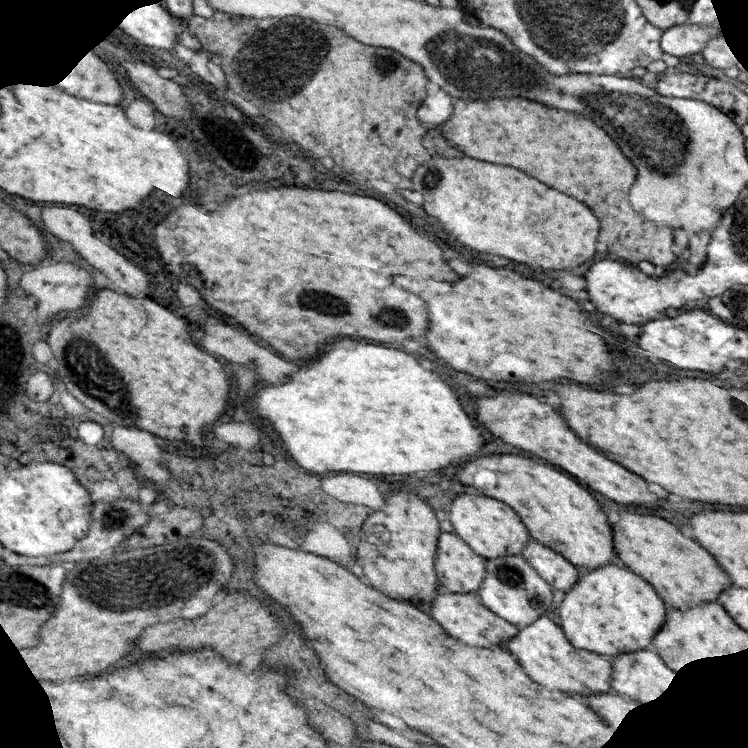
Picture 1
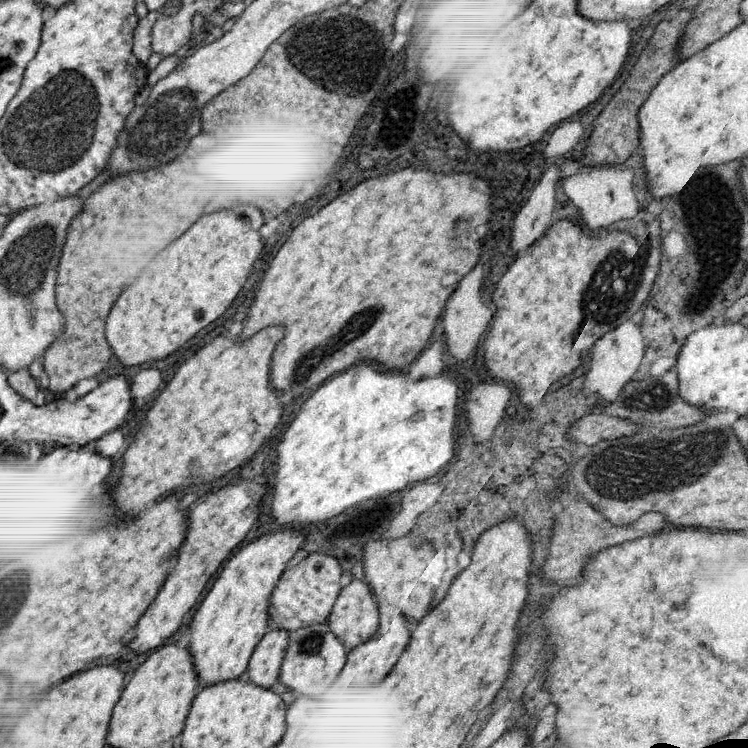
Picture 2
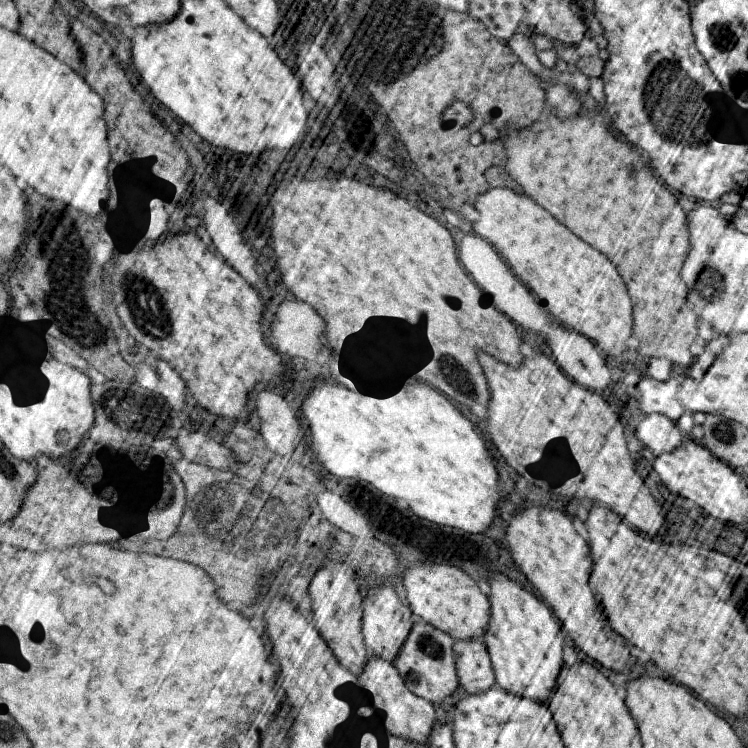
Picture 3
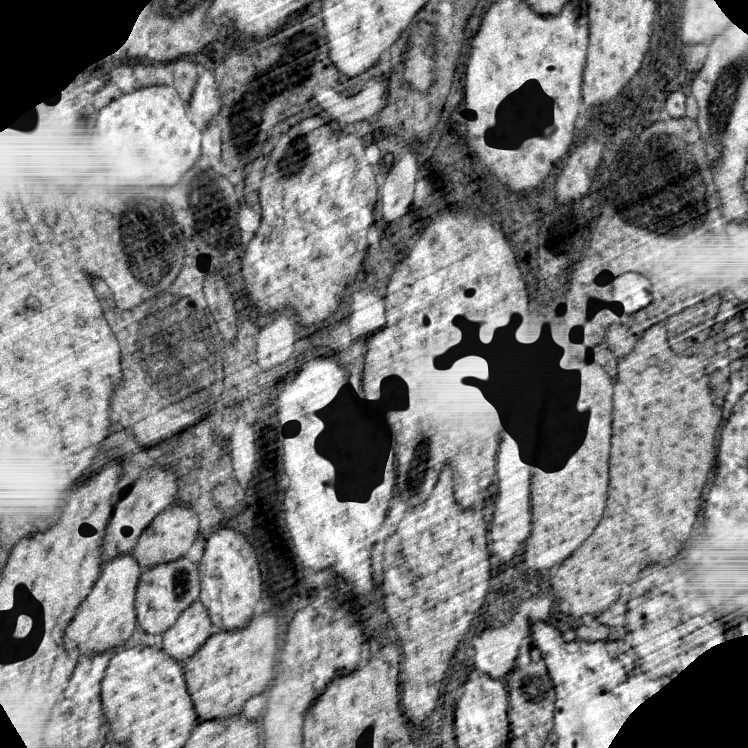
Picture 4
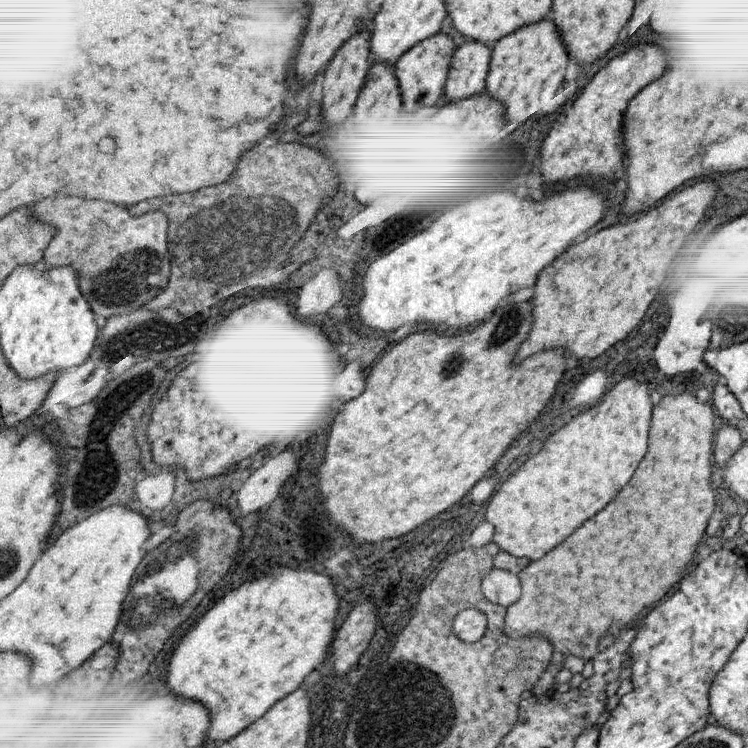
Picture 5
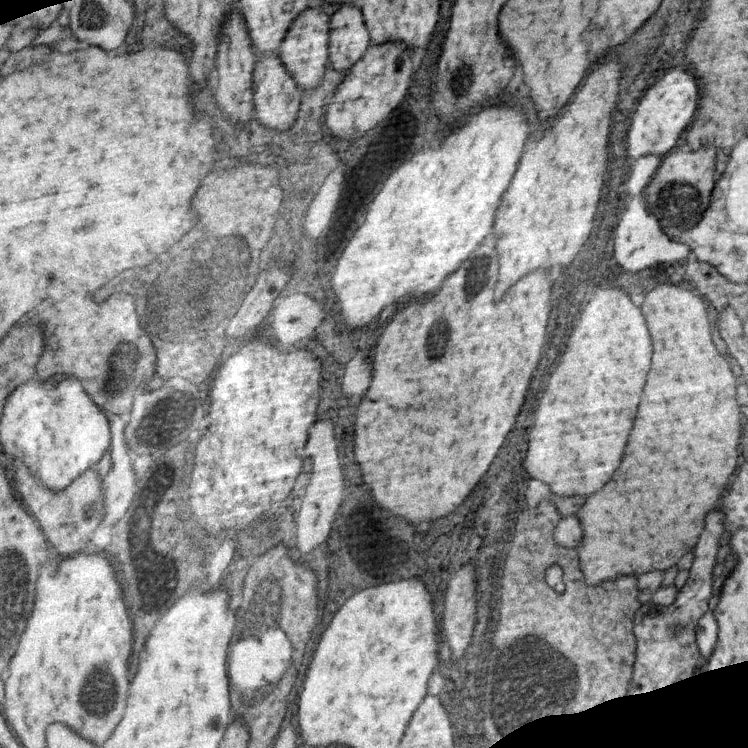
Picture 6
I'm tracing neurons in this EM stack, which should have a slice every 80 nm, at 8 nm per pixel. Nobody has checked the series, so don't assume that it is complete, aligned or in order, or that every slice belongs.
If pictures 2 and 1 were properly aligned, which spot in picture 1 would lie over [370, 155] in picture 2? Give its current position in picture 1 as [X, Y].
[286, 169]

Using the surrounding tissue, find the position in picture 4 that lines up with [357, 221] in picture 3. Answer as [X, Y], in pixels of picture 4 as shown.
[488, 272]

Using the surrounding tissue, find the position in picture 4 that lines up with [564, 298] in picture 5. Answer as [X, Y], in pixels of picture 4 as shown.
[422, 559]

